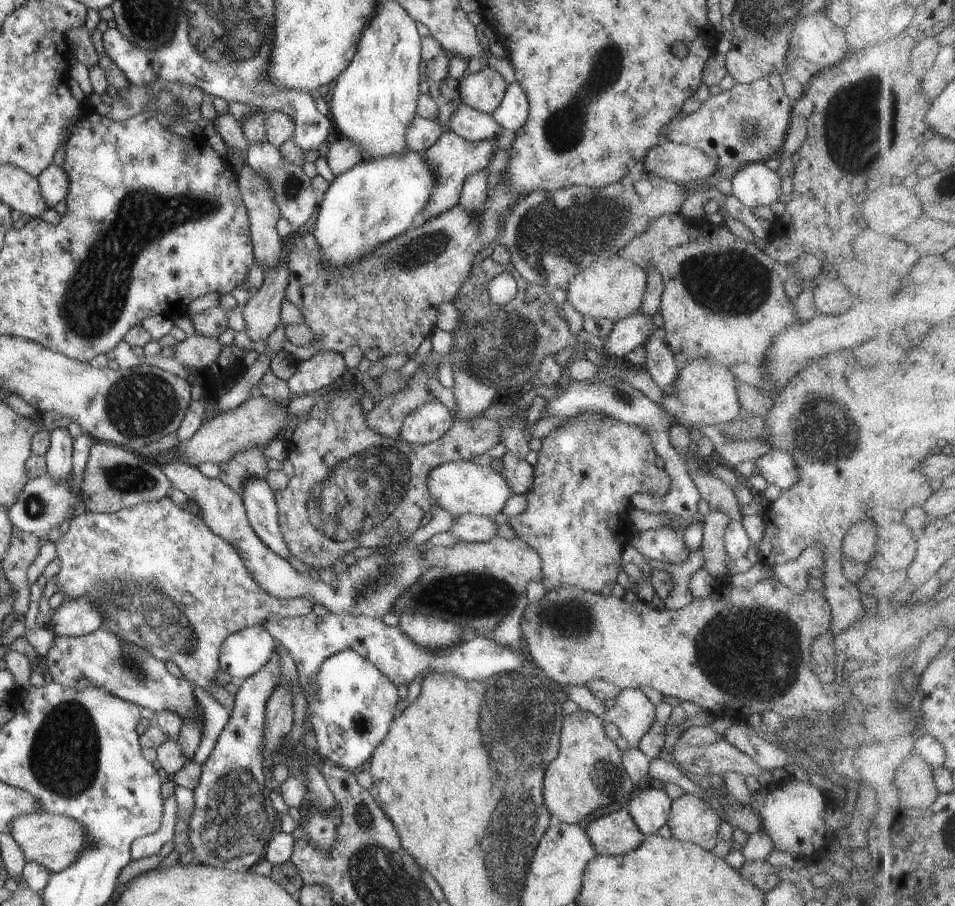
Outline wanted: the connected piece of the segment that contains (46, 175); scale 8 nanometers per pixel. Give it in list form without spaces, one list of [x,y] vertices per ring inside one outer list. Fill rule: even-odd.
[[[51,162],[49,166],[45,166],[41,170],[36,180],[47,206],[53,207],[67,196],[69,178],[67,178],[67,172],[63,170],[62,166]]]

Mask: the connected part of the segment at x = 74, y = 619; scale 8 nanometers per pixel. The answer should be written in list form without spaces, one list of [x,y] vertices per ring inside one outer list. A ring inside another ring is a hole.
[[[79,598],[79,600],[66,600],[63,601],[60,607],[55,609],[51,620],[45,628],[52,632],[54,636],[83,636],[101,628],[101,612],[91,606],[89,598]]]

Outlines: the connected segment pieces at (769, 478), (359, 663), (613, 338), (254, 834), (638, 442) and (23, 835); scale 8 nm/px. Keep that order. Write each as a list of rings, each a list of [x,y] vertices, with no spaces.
[[[769,448],[763,456],[753,461],[754,466],[758,466],[760,475],[767,481],[767,484],[773,484],[779,489],[787,489],[799,482],[799,470],[797,462],[793,462],[793,456],[780,449]]]
[[[350,648],[327,656],[317,666],[311,678],[311,696],[305,698],[305,717],[315,736],[315,752],[322,760],[349,772],[371,757],[375,746],[387,736],[396,714],[396,703],[400,700],[395,684]]]
[[[636,313],[612,324],[602,350],[609,357],[622,359],[633,348],[644,345],[653,334],[656,332],[651,317]]]
[[[274,651],[265,666],[237,686],[227,723],[201,765],[197,786],[192,791],[193,810],[186,822],[193,863],[233,872],[249,870],[264,856],[265,846],[273,836],[277,813],[269,799],[270,790],[264,784],[261,734],[265,704],[280,676],[279,666],[281,662]]]
[[[581,412],[577,416],[567,418],[569,422],[563,424],[557,428],[557,430],[551,430],[547,437],[541,439],[541,448],[536,453],[537,462],[533,467],[533,484],[525,493],[527,499],[527,506],[521,514],[511,516],[507,524],[514,531],[516,539],[521,540],[524,544],[527,544],[531,549],[535,550],[536,554],[540,557],[540,574],[541,585],[545,591],[558,589],[559,586],[573,586],[578,589],[592,592],[593,594],[600,593],[601,589],[605,585],[613,586],[616,582],[617,574],[623,570],[624,563],[620,558],[620,553],[624,546],[630,541],[632,524],[628,518],[628,514],[632,507],[630,506],[629,498],[633,494],[646,493],[647,495],[659,494],[665,495],[665,492],[669,490],[670,480],[669,476],[663,469],[657,468],[654,464],[654,455],[652,449],[652,442],[639,428],[639,426],[629,426],[629,424],[623,424],[622,422],[615,422],[611,419],[603,419],[601,416],[591,414],[591,412]]]
[[[41,811],[31,812],[30,814],[19,814],[7,822],[7,830],[13,841],[21,850],[23,861],[37,862],[39,866],[47,872],[57,873],[64,870],[79,856],[79,850],[85,846],[83,828],[79,822],[71,822],[69,818],[63,816],[51,816]]]

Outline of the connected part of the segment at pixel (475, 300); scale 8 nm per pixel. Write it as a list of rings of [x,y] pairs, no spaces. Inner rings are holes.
[[[490,257],[476,260],[451,302],[457,310],[458,326],[450,334],[453,346],[449,352],[449,364],[452,366],[455,360],[463,362],[463,368],[471,376],[493,386],[498,393],[515,386],[526,387],[545,356],[576,346],[577,334],[569,331],[567,320],[559,314],[558,305],[549,297],[547,286],[526,282],[510,263],[499,265]],[[501,272],[515,280],[516,294],[511,302],[495,306],[488,298],[487,286]]]

